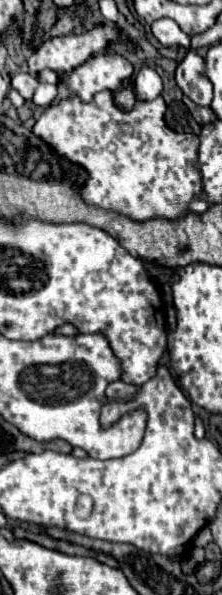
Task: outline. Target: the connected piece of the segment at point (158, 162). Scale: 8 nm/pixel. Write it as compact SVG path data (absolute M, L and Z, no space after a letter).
M109 90L95 94L91 102L81 102L77 96L53 102L41 118L35 122L33 132L53 146L67 160L83 166L89 174L89 180L81 188L81 196L87 204L99 206L125 214L133 220L149 218L169 218L175 220L183 216L189 208L189 202L203 190L197 148L199 138L193 134L177 134L165 126L165 100L163 96L153 102L137 102L131 112L123 112L115 106L113 94Z

